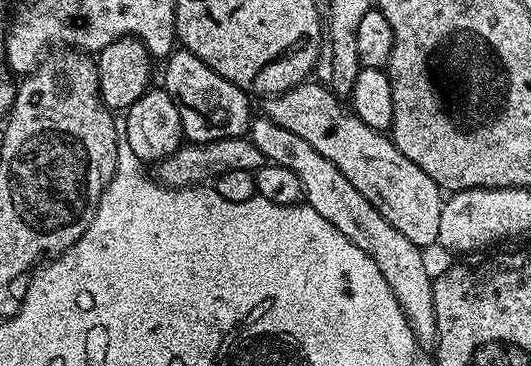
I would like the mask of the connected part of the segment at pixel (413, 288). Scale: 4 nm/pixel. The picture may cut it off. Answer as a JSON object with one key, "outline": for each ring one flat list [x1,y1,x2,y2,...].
{"outline":[[264,114,258,115,250,123,247,133,248,139,266,158,266,161,279,166,287,166,295,178,299,178,299,186,304,203,315,210,315,214,324,223,333,225,334,229,342,232,363,254,371,254,383,274,387,278,387,284,395,294,403,314,409,320,413,335,422,349,432,349,437,342,437,323,435,322,435,302,433,301,434,277,429,276,429,268,425,265,422,249,416,248,411,238,403,238,347,178,335,166,335,162,327,162,319,150,315,150,299,134,291,134,291,130,283,130,283,126,275,126]]}

